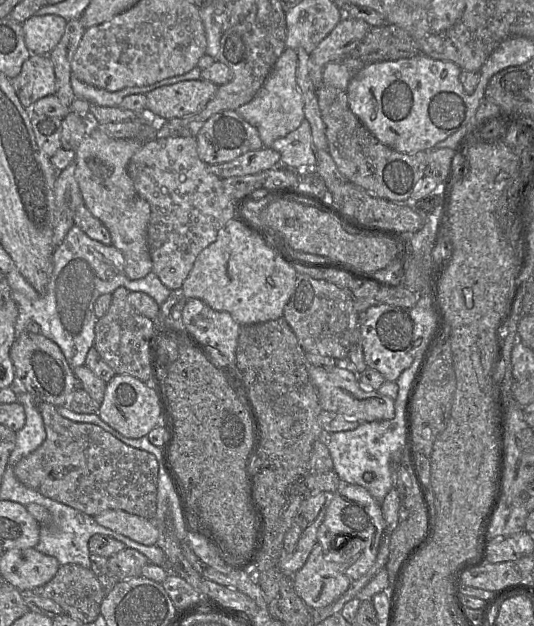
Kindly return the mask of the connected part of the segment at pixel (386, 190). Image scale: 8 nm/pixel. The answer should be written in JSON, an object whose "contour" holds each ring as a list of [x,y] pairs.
{"contour":[[[321,84],[316,89],[316,96],[321,118],[325,125],[328,152],[338,171],[351,183],[379,198],[396,203],[417,203],[411,202],[410,196],[414,192],[419,181],[425,176],[424,171],[428,165],[428,152],[400,153],[381,143],[351,111],[346,91]]]}

